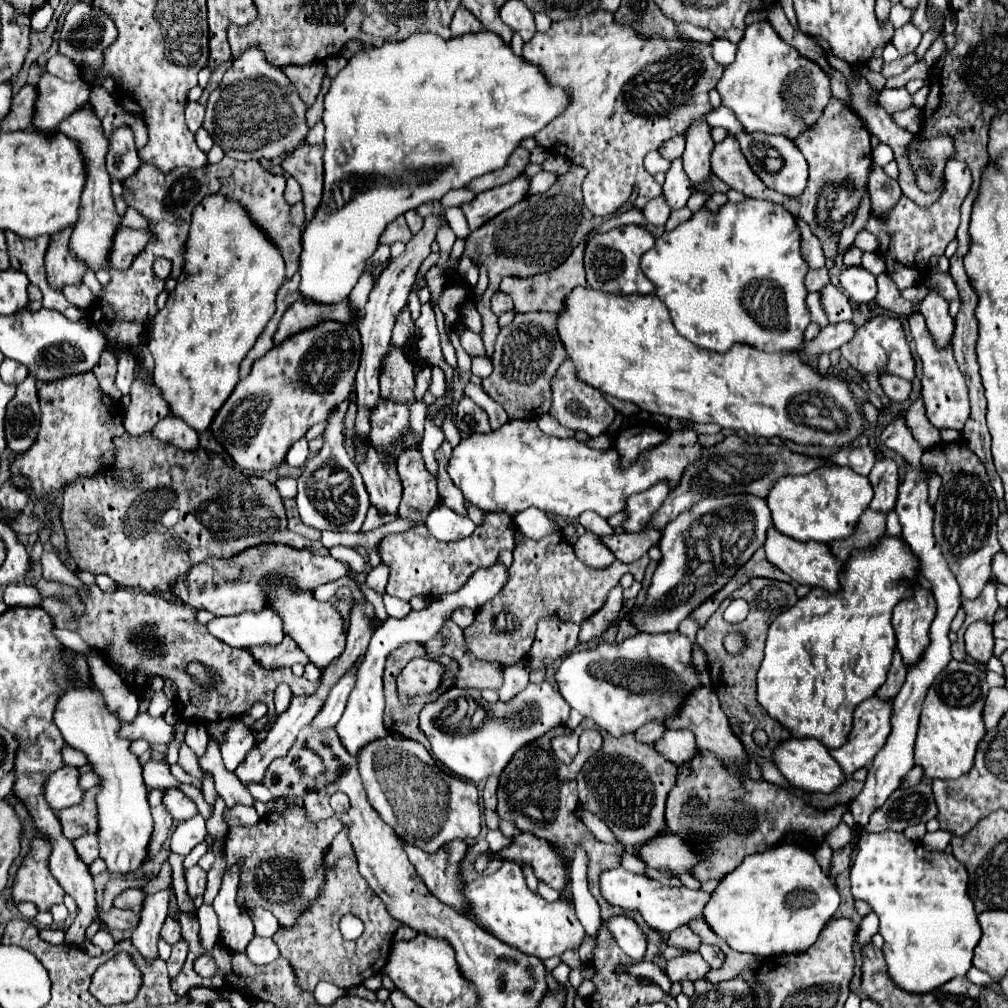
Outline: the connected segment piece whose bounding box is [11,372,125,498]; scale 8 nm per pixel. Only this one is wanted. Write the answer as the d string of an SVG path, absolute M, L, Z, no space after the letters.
M93 372L67 376L67 380L55 380L55 384L39 384L37 380L37 388L41 402L41 430L35 444L13 462L11 472L15 476L29 476L31 496L43 498L77 476L95 476L113 464L115 450L111 448L111 440L125 432L125 410L121 402L105 398Z

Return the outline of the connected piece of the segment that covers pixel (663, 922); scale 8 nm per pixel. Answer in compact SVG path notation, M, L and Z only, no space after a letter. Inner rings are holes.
M615 868L615 870L607 870L601 874L601 894L607 898L609 904L639 910L645 922L663 934L669 934L677 930L679 926L685 926L691 920L701 918L703 908L707 906L707 900L709 900L709 894L703 890L689 890L685 886L683 888L663 886L657 880L637 876L625 868Z

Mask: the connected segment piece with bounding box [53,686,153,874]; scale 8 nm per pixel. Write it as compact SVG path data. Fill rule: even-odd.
M75 686L61 696L55 708L55 724L61 730L65 742L81 750L93 770L101 776L101 792L97 794L99 806L99 856L105 860L107 870L135 872L149 858L149 842L153 832L151 808L147 802L147 790L141 776L137 756L129 752L129 740L117 736L119 718L109 712L101 692L87 686Z

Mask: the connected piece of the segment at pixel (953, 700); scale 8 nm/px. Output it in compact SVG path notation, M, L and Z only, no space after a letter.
M951 660L935 678L923 702L919 734L915 742L915 764L923 766L927 778L959 778L973 766L973 756L987 728L983 724L983 704L989 686L985 672L971 662Z

